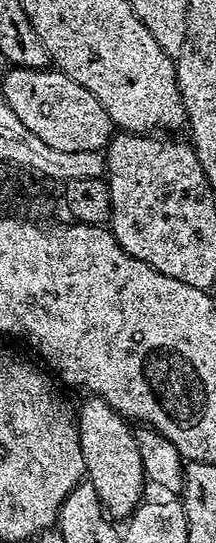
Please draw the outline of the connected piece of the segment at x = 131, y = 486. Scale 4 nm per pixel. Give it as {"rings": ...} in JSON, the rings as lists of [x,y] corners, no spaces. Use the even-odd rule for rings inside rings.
{"rings":[[[97,396],[87,397],[82,407],[77,407],[76,421],[80,448],[84,452],[85,477],[96,488],[102,508],[111,519],[129,519],[143,501],[142,486],[147,485],[144,464],[140,464],[140,448],[131,423],[117,410]]]}

